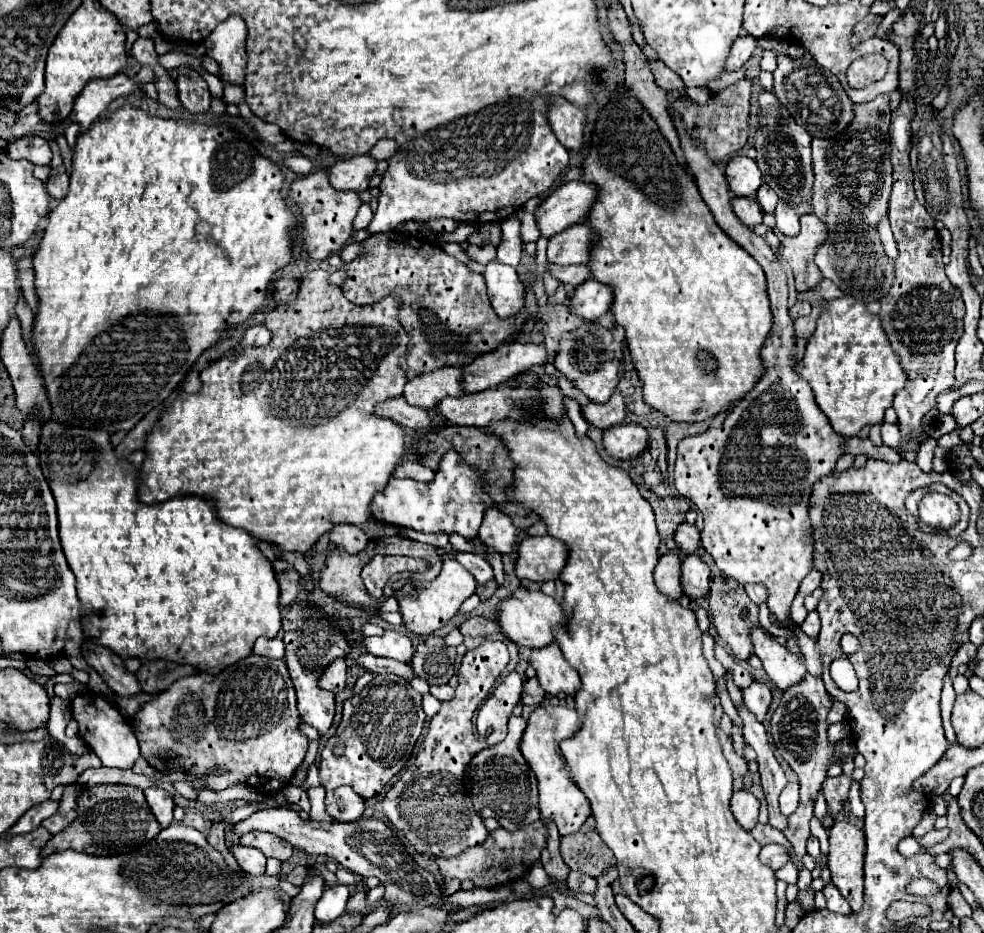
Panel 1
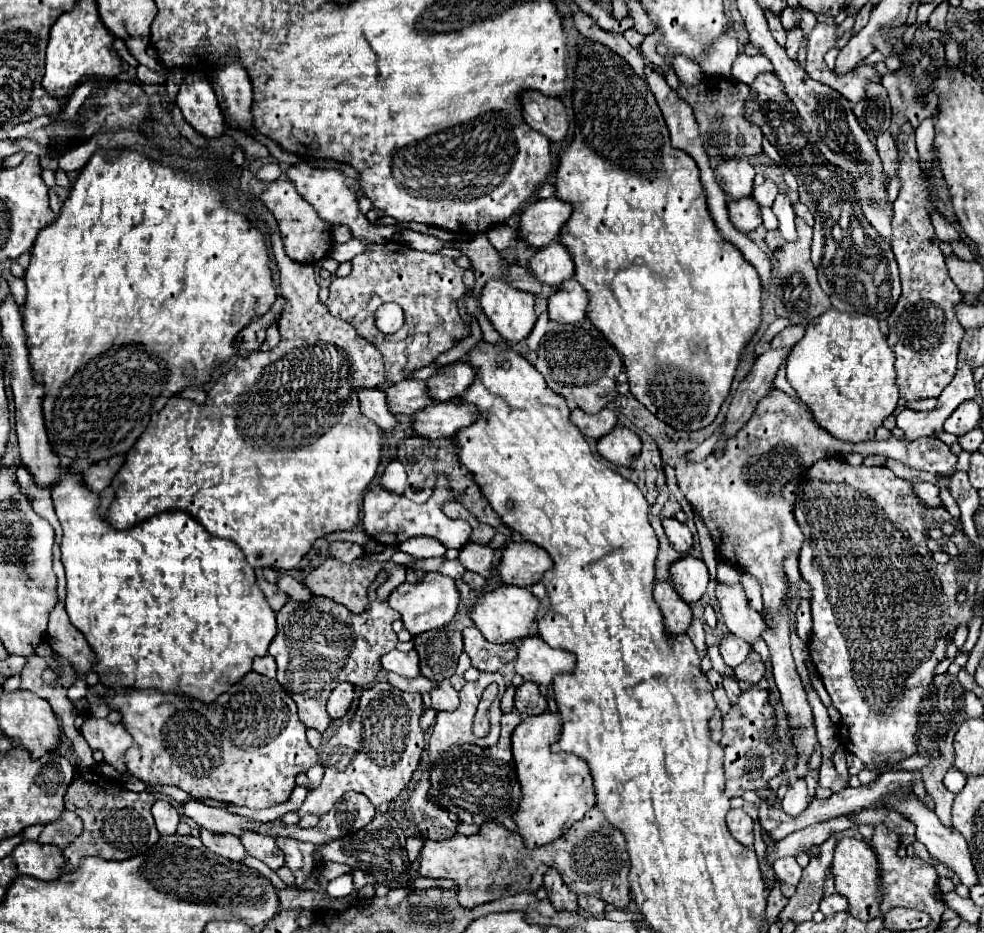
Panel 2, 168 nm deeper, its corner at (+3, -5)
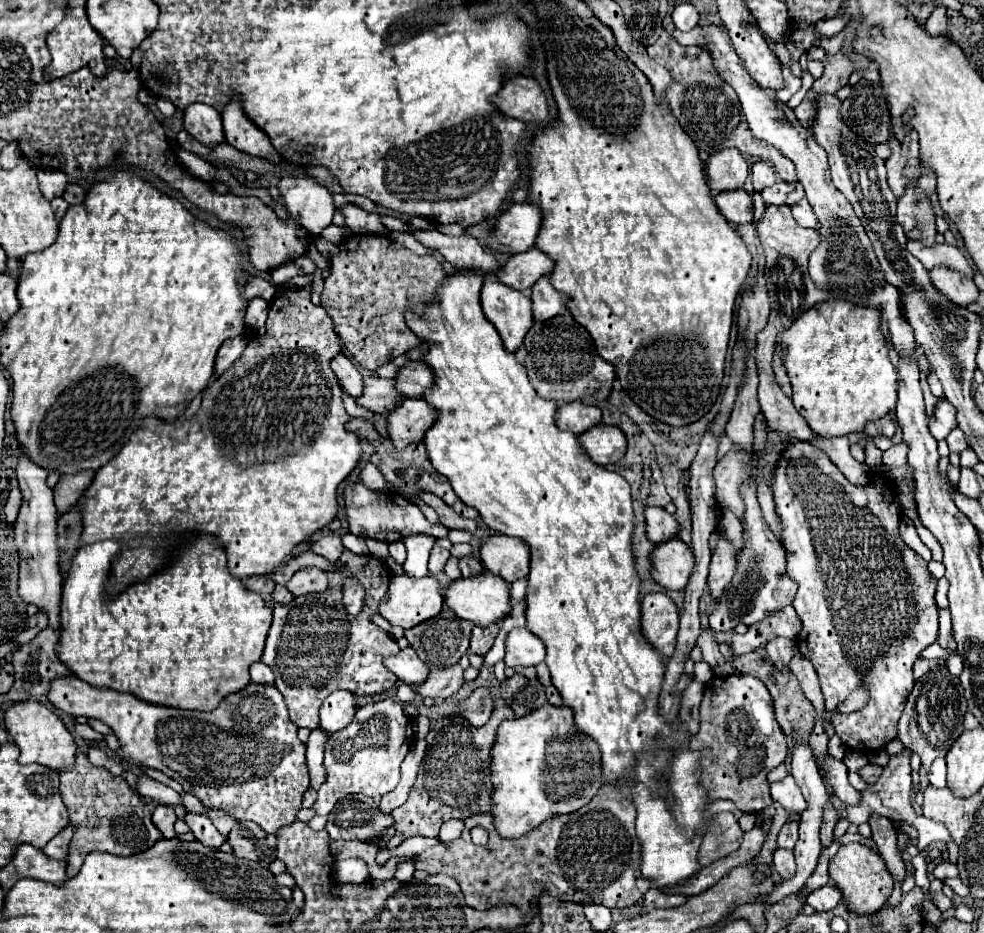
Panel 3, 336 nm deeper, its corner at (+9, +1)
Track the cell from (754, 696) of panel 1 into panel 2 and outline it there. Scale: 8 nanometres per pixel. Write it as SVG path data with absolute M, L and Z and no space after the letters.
M751 689L743 691L739 695L739 713L731 711L725 715L725 729L723 739L719 745L725 751L725 795L727 797L741 797L747 789L753 789L757 795L763 795L769 799L769 803L775 803L775 793L767 789L767 781L775 777L783 769L785 755L783 751L773 751L767 743L767 735L773 733L775 727L775 715L769 707L769 695L763 689Z

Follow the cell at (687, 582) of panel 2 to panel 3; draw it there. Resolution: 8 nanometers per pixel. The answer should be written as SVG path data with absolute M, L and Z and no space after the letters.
M677 537L655 545L655 549L649 553L649 561L651 561L651 577L661 587L677 591L685 589L695 565L691 547L687 547Z

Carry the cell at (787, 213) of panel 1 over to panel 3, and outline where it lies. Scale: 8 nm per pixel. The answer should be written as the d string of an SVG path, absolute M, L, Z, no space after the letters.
M777 181L775 185L763 189L761 197L767 205L777 205L779 207L779 205L785 205L785 199L787 199L789 191L791 191L791 187L785 181Z

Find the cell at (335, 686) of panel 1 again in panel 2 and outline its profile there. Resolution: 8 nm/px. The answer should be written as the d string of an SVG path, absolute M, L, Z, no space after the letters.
M339 683L333 691L331 691L331 695L329 695L329 699L327 699L327 713L331 715L331 717L335 717L335 719L339 719L339 717L343 717L345 713L347 713L347 709L349 709L349 705L351 705L351 701L353 701L353 685L351 683Z

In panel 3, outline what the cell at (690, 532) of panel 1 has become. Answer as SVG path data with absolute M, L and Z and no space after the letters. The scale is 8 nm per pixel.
M645 507L645 535L651 543L665 543L675 537L679 523L663 507Z

